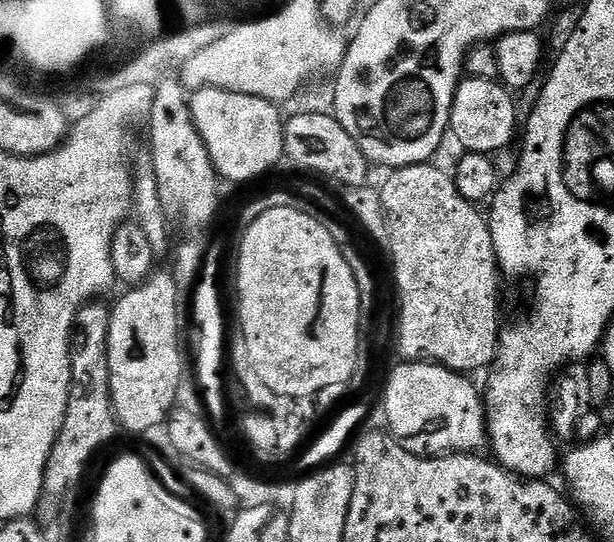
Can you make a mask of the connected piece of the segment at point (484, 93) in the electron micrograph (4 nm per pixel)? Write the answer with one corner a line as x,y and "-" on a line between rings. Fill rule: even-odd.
466,78
458,85
452,102
449,131
463,144
466,152
495,154
504,151
513,140
515,143
520,118
518,122
518,108
510,96
513,96
511,89
498,80

